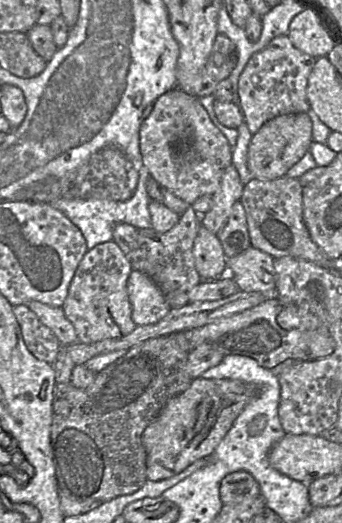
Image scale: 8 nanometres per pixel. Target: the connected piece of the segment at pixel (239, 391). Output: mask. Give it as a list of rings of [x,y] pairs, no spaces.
[[[199,377],[194,379],[184,392],[169,399],[142,434],[146,451],[147,480],[171,478],[195,461],[210,456],[252,399],[255,391],[253,385],[239,380]]]

